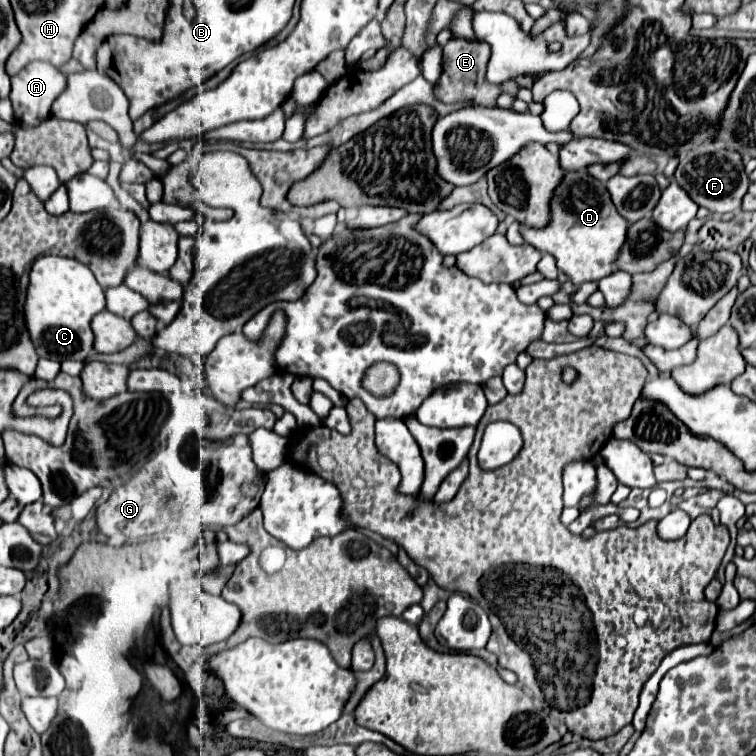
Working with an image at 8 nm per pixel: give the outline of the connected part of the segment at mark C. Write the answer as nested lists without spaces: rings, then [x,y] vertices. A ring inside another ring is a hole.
[[[40,256],[30,270],[30,284],[24,300],[24,324],[40,358],[80,360],[92,350],[90,320],[106,308],[104,288],[96,282],[92,270],[82,262],[62,256]]]

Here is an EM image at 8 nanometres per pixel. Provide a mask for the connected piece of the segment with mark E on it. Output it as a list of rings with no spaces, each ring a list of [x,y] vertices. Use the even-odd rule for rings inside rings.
[[[452,38],[446,44],[444,52],[444,72],[440,80],[436,82],[436,98],[450,104],[450,102],[460,102],[460,100],[474,100],[480,106],[494,106],[496,98],[500,96],[500,88],[496,84],[488,84],[484,74],[491,55],[491,48],[486,42],[470,42],[470,40],[460,40]]]

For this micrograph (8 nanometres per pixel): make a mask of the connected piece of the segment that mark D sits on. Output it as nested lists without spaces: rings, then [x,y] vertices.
[[[586,170],[566,172],[550,200],[550,222],[544,228],[520,228],[524,242],[534,246],[542,254],[556,258],[558,270],[562,270],[576,286],[588,280],[600,280],[616,270],[614,260],[624,244],[624,232],[628,222],[618,214],[610,200],[606,184],[592,178]]]

